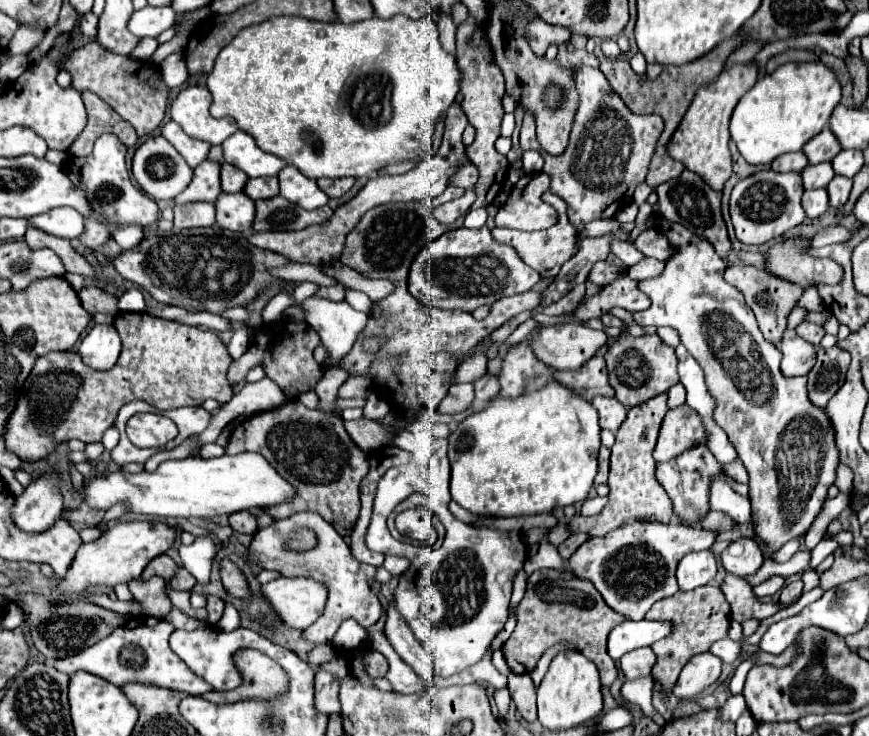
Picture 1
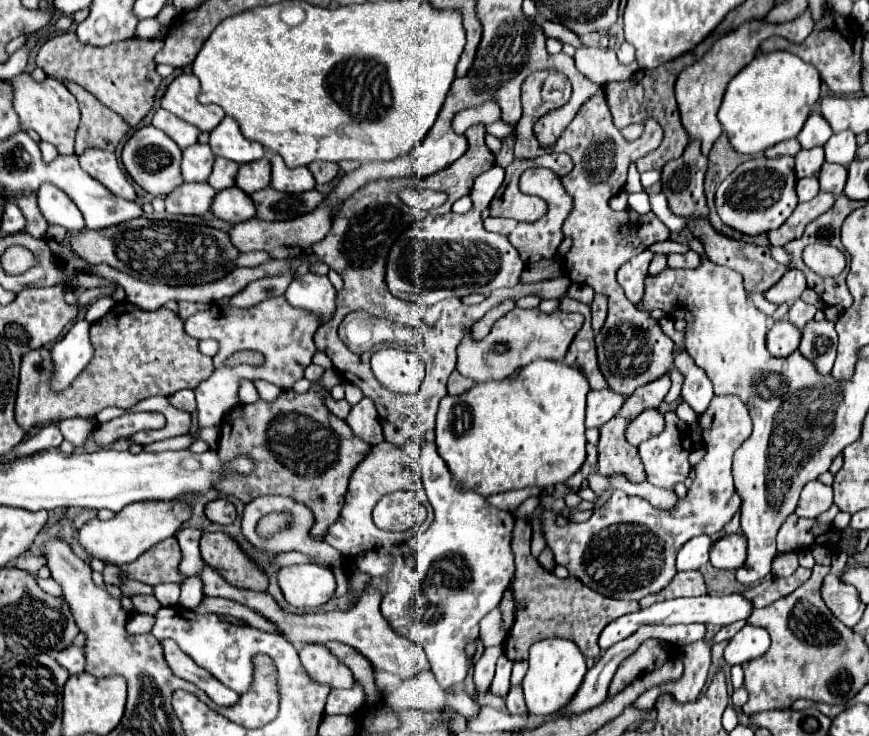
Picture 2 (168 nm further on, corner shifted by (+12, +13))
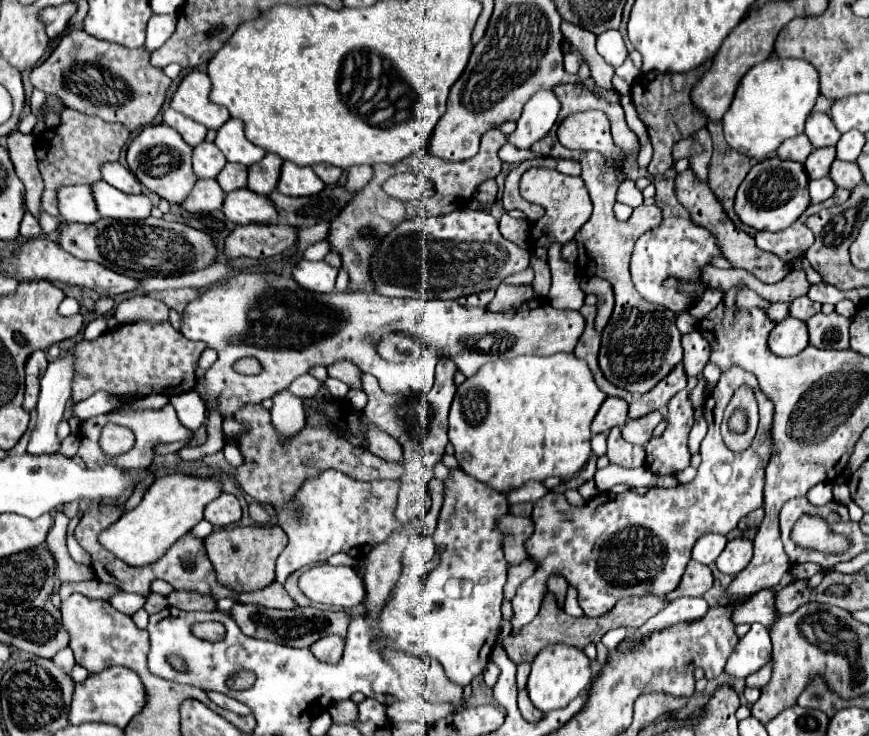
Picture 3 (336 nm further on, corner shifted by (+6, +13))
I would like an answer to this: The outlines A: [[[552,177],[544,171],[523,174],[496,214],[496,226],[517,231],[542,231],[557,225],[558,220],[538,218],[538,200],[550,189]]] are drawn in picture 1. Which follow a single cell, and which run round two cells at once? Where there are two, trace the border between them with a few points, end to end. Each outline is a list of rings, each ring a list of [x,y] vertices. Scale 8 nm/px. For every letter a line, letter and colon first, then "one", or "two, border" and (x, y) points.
A: one

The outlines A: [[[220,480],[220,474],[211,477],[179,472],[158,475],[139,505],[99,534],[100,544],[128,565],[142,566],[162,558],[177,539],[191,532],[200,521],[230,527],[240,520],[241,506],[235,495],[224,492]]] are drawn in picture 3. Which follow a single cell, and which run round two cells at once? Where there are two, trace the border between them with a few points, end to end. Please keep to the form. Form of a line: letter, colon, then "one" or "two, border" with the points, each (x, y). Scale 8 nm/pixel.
A: two, border (223, 492), (204, 508), (204, 519)

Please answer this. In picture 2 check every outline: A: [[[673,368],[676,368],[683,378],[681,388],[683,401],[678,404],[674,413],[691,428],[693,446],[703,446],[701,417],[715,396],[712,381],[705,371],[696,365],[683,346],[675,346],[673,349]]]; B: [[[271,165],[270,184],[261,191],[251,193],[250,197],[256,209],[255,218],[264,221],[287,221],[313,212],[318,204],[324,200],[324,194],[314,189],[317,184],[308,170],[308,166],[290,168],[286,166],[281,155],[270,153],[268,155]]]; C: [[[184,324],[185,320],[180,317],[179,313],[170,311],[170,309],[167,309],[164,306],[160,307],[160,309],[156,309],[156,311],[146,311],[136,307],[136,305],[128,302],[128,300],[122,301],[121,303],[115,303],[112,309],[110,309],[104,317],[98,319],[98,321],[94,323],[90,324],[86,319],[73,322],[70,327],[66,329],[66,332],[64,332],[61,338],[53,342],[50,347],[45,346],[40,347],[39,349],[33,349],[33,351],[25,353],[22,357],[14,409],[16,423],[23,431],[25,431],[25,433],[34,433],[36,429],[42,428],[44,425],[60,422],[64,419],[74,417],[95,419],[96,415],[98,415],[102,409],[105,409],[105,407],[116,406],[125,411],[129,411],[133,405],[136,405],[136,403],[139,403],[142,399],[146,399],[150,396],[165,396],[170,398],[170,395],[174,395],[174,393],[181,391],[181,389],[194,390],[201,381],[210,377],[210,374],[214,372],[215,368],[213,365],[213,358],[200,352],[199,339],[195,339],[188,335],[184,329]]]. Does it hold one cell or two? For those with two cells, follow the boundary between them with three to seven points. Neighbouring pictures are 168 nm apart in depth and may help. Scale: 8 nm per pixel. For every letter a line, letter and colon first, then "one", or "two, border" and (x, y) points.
A: two, border (683, 401), (695, 413), (695, 418), (689, 426)
B: two, border (269, 186), (288, 193), (299, 193), (313, 189)
C: two, border (91, 324), (93, 356), (60, 391), (56, 391), (50, 385), (53, 372), (50, 347)

